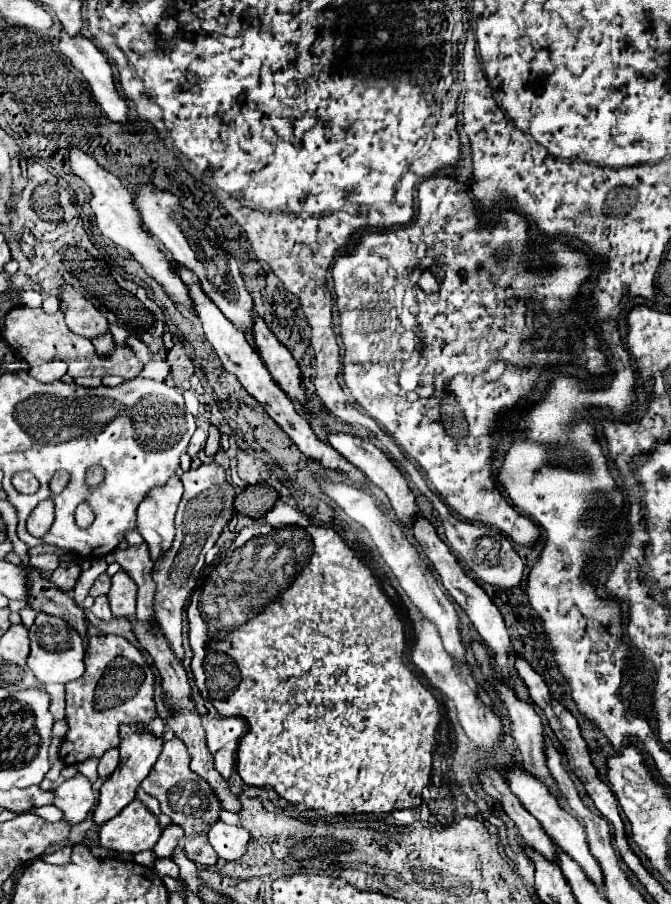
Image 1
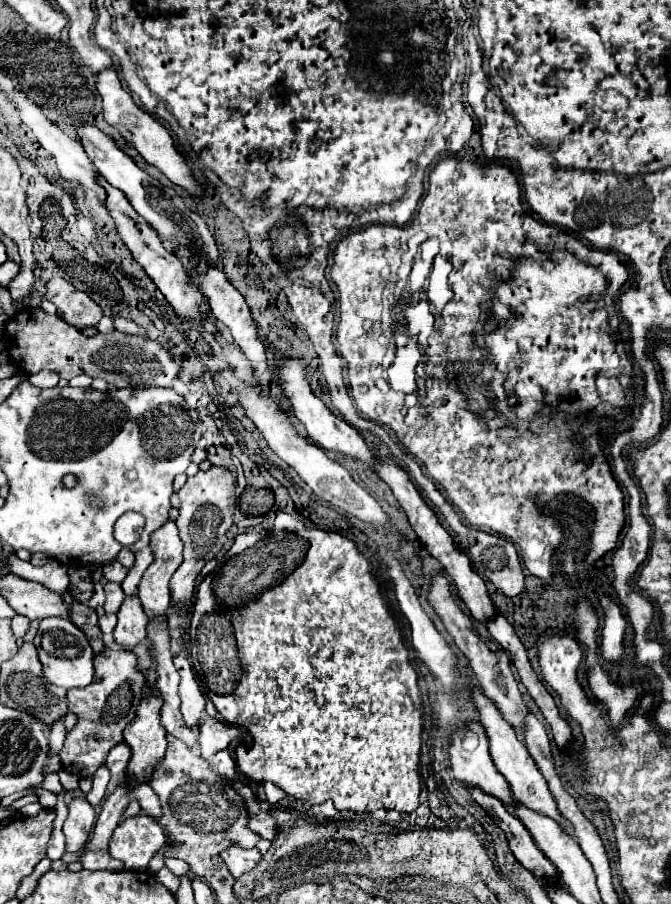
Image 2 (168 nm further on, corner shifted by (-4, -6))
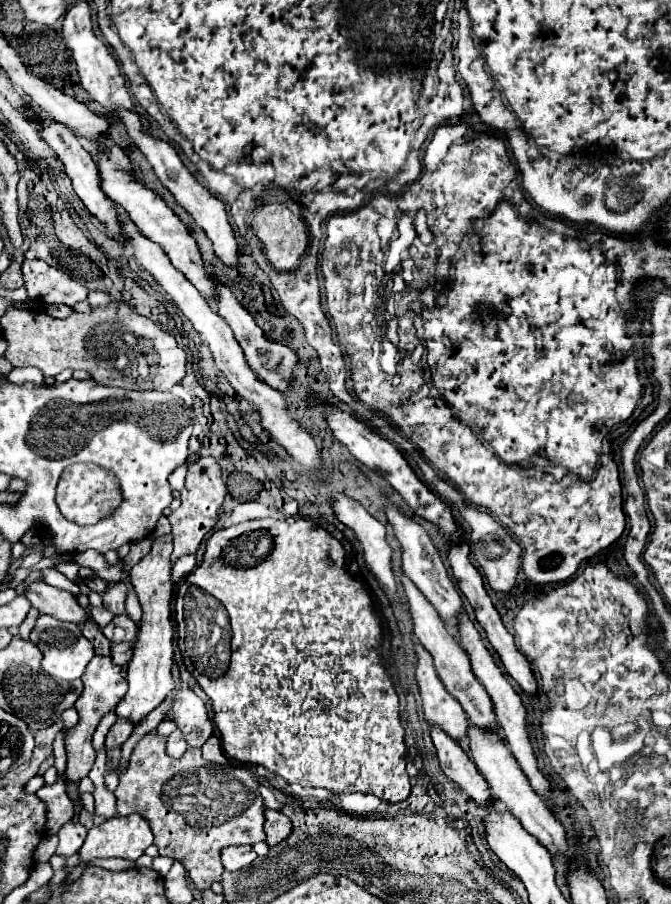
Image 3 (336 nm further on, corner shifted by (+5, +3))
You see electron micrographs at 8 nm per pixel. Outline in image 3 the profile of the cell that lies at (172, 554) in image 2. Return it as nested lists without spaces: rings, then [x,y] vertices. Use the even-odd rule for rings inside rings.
[[[160,535],[152,543],[152,551],[134,565],[130,571],[136,595],[142,605],[142,621],[140,631],[134,643],[134,657],[126,669],[128,693],[116,707],[118,719],[128,719],[138,725],[150,711],[154,711],[166,695],[174,689],[174,681],[170,675],[172,669],[172,621],[170,621],[170,603],[172,603],[172,581],[170,581],[170,553],[172,553],[172,537]]]

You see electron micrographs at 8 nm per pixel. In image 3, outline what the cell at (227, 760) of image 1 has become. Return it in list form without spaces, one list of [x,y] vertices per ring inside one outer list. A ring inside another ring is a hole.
[[[212,735],[212,737],[202,745],[202,755],[204,755],[206,761],[216,763],[216,765],[226,765],[226,763],[228,763],[228,759],[226,759],[226,755],[224,755],[224,751],[222,751],[222,745],[220,745],[220,741],[218,741],[216,735]]]

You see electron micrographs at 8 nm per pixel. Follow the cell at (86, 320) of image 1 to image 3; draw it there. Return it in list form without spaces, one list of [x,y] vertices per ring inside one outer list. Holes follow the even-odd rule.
[[[24,259],[22,273],[30,299],[72,307],[88,297],[88,289],[84,285],[76,283],[64,271],[50,267],[46,261]]]

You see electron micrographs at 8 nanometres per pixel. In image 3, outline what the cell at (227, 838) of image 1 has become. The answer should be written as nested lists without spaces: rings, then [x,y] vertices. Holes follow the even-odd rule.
[[[230,845],[222,849],[222,863],[226,871],[238,871],[250,865],[254,859],[256,859],[256,853],[250,845]]]

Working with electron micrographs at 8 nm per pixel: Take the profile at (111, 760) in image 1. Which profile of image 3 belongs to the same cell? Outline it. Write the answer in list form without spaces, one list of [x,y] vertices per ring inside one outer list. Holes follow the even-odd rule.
[[[116,721],[116,723],[110,727],[108,735],[106,735],[106,749],[112,751],[112,749],[120,747],[120,745],[132,735],[132,731],[134,731],[132,723],[128,723],[128,721]]]

